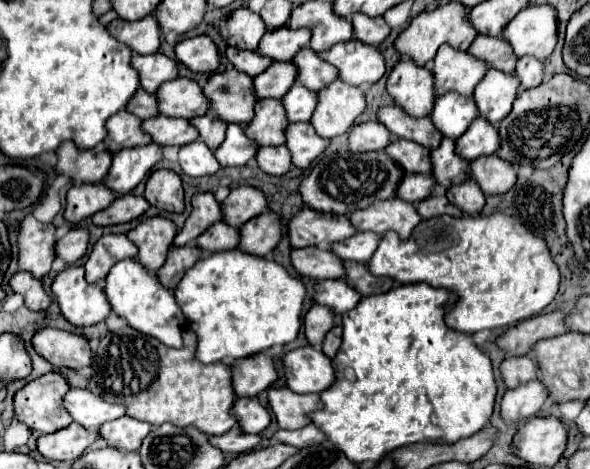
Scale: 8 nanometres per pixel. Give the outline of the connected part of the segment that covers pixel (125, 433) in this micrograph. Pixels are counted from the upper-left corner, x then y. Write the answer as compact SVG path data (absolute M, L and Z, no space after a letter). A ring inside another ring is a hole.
M121 416L117 420L103 424L99 428L99 434L111 448L117 448L123 452L133 452L141 446L141 442L149 434L149 430L151 430L151 424L129 418L129 416Z

